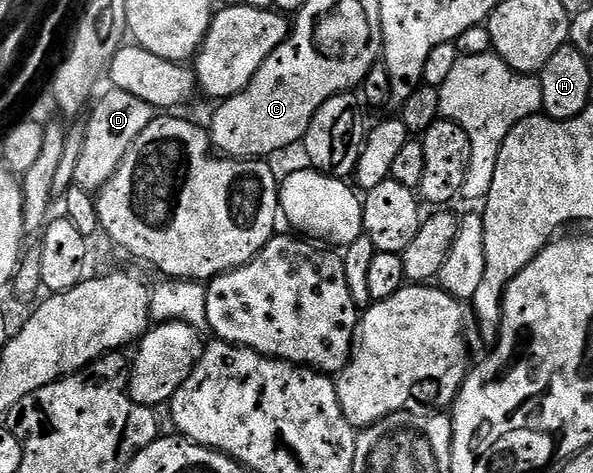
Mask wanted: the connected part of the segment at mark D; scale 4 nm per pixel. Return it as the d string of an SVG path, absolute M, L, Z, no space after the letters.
M113 88L100 102L91 106L88 121L86 120L86 139L82 143L82 155L78 158L78 171L75 184L89 191L98 191L110 178L115 177L122 159L130 151L134 139L142 135L154 116L154 109L140 98L126 91Z

